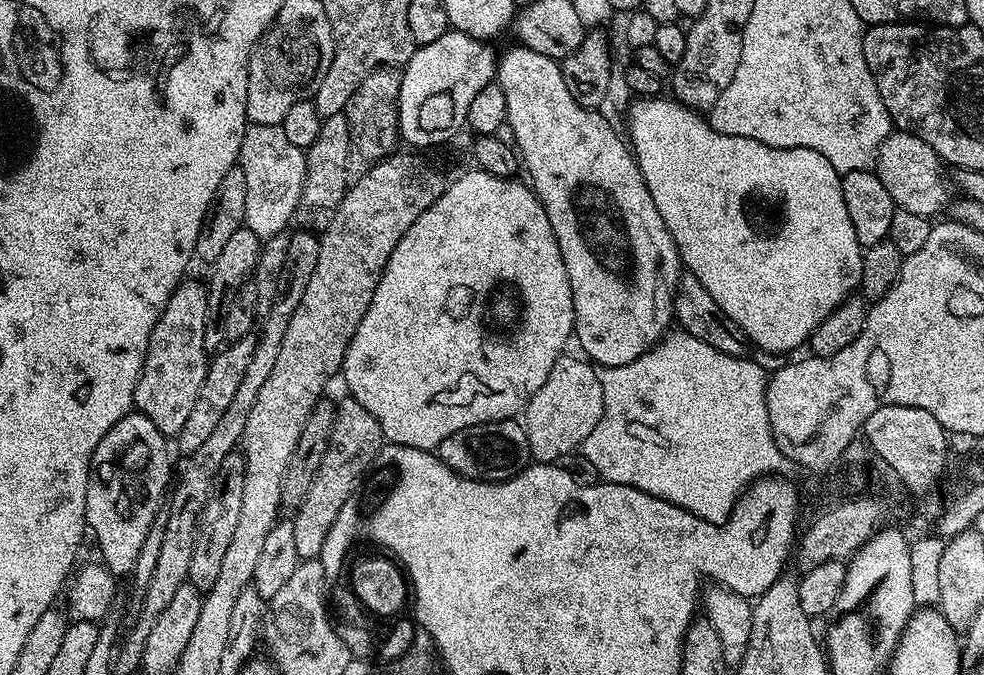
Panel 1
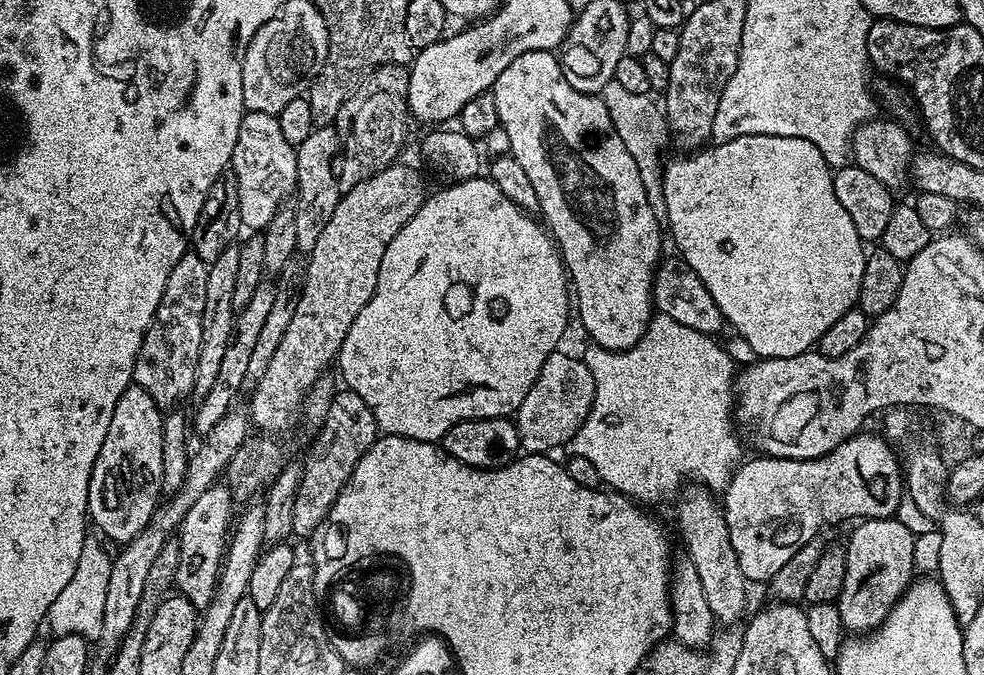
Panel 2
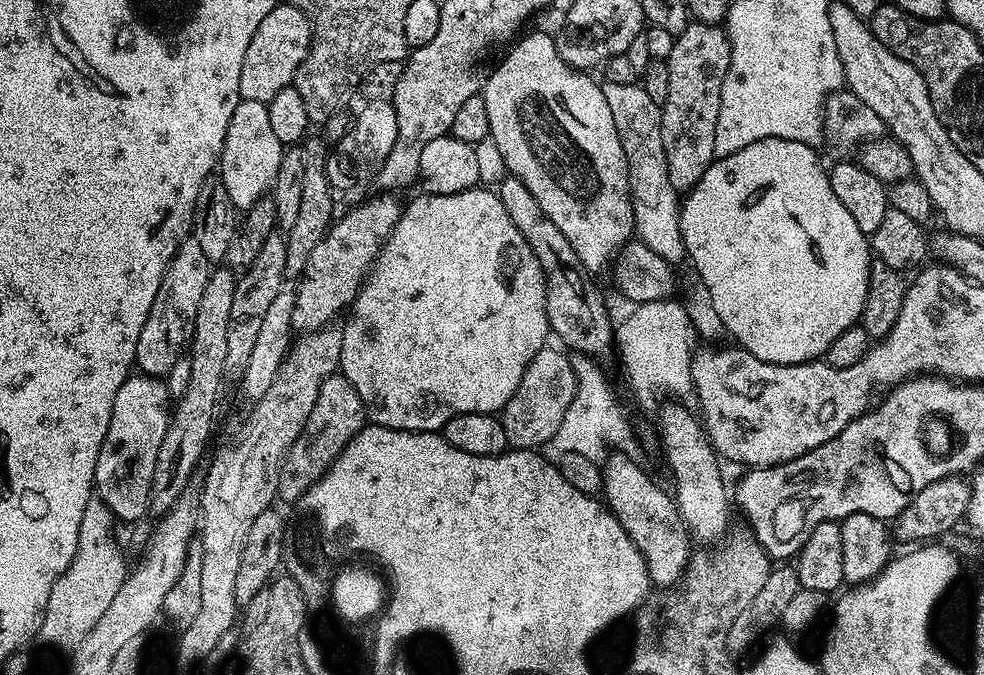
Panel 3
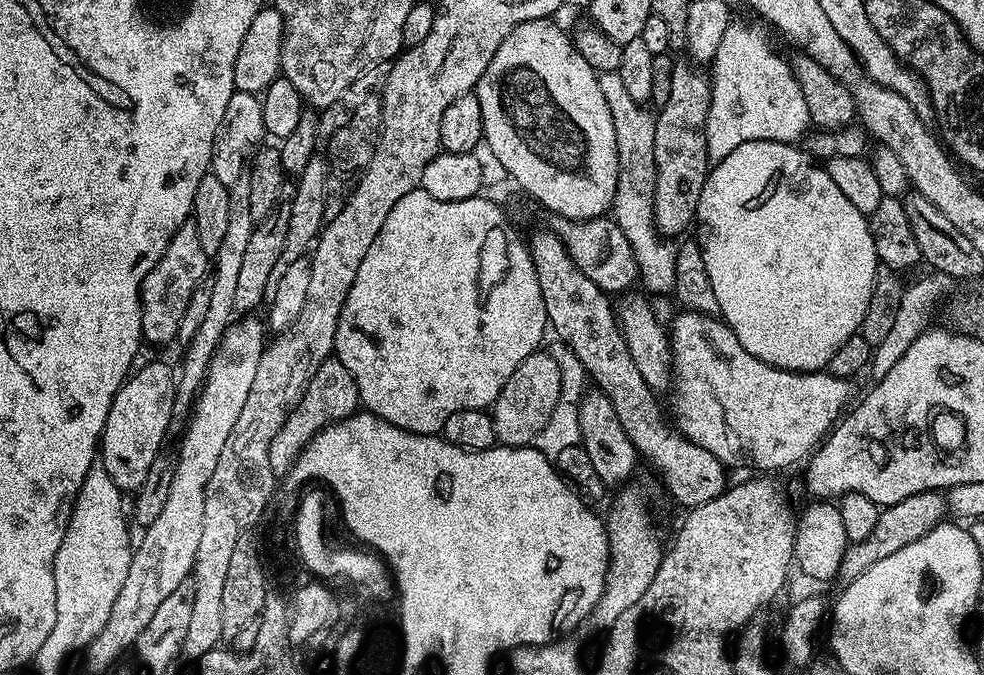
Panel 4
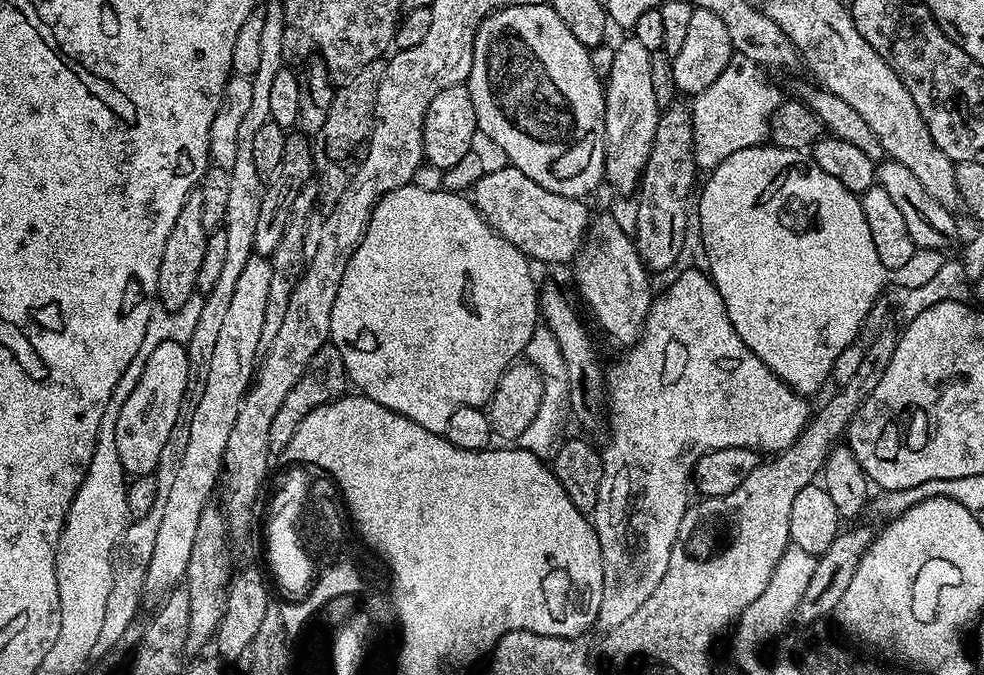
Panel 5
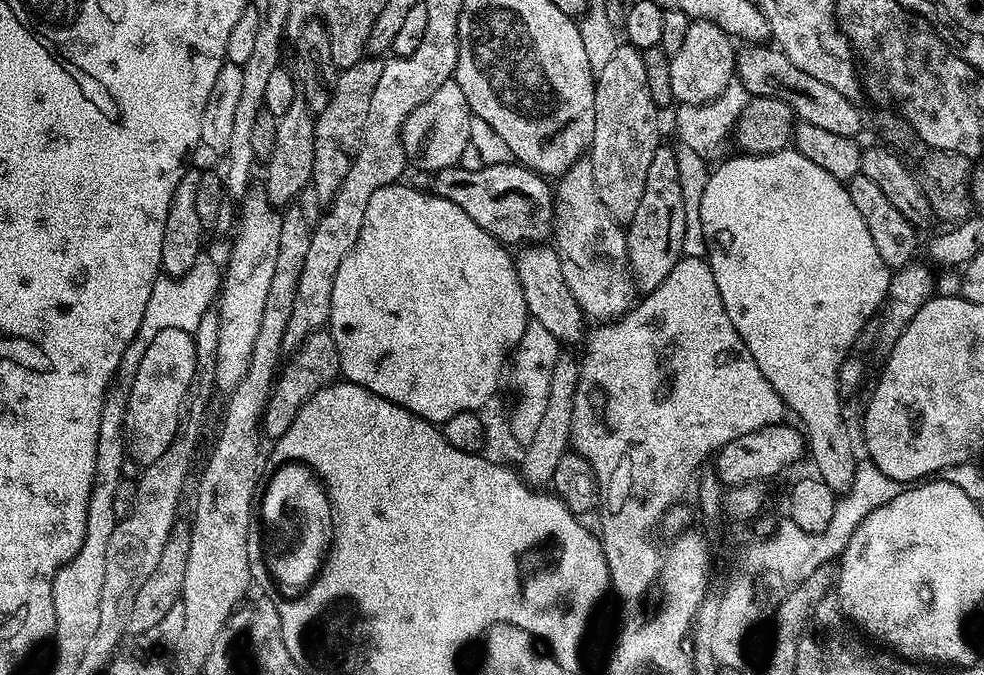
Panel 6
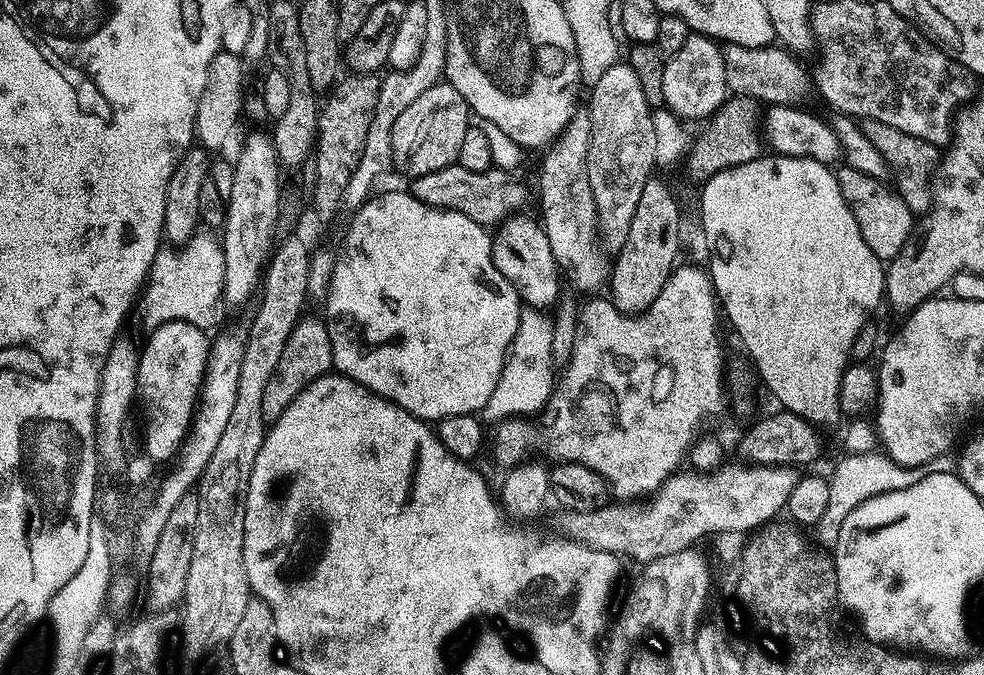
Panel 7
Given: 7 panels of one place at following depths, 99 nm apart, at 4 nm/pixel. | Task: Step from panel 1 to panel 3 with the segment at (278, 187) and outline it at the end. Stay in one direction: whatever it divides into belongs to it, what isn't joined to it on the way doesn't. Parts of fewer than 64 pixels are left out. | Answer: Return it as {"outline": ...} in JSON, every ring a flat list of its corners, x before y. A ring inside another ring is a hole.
{"outline":[[241,100,230,117,230,126,226,126,226,142,222,142,218,165,222,186,226,186,226,191,230,193,230,202,234,202,238,210,257,207,271,193,285,151,285,144,278,142,274,129,270,127,267,104]]}

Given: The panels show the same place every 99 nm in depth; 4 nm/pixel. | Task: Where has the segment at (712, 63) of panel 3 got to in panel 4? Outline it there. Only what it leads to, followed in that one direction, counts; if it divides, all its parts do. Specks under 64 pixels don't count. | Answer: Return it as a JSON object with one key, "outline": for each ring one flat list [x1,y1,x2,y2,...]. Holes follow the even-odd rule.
{"outline":[[677,62,674,66,674,79,670,89,670,99,659,105,655,113,654,161,657,166,657,181,654,182,653,214,655,225,664,236,675,236,695,221,698,198,702,198,704,183,708,177,710,161,706,150,706,118,710,110,712,81,709,73,695,63]]}

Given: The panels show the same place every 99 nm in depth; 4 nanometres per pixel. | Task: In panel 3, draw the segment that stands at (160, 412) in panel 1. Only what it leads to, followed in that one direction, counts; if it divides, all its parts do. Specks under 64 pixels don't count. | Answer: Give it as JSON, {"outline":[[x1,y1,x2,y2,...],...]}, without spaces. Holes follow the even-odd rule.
{"outline":[[191,238,182,241,174,258,170,258,166,266,166,274,162,274,158,294,154,294,154,302,150,306,150,314,146,314,142,334,138,334,135,367,143,375,164,378,173,369,174,362,185,355,192,339,198,302,202,302,202,294,206,291,209,271,210,262,202,246,198,246,198,242]]}

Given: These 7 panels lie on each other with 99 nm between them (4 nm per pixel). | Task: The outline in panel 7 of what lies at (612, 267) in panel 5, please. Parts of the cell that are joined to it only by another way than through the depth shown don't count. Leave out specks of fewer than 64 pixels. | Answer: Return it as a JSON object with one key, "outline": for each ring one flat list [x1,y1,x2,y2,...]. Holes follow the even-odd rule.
{"outline":[[584,110,572,113,572,120,548,145,540,164,540,220,544,225,550,248,557,264,572,280,571,285,581,293,591,288,605,287,610,266,600,253,594,193,587,174,587,154,590,151,591,118]]}

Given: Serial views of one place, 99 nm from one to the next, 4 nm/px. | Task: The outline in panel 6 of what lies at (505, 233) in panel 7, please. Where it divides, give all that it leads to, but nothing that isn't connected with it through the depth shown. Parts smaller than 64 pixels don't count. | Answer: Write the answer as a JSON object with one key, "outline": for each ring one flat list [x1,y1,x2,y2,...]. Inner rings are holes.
{"outline":[[547,243,521,247,515,253,514,263,518,282,522,286,522,294,526,298,529,317,546,326,546,330,550,330,550,334,554,334,554,338,560,341,561,345,572,346,568,344,576,343,579,345,586,336,586,327,584,328,586,317,578,306,574,294,570,294,570,287,566,284,562,262,555,247]]}

